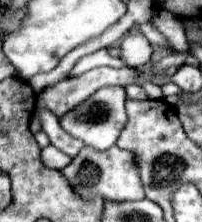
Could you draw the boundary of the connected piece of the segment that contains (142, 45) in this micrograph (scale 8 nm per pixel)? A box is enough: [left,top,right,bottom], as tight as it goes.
[121,25,153,69]

